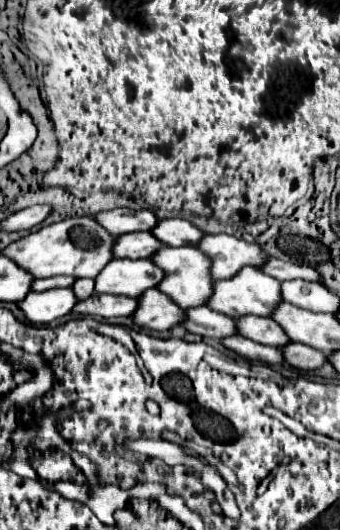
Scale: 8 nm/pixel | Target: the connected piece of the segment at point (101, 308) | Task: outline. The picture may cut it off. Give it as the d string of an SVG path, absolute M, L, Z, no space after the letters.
M93 294L89 300L81 300L73 312L93 316L93 318L117 318L117 316L131 316L137 310L137 300L127 296L109 296L109 294Z

